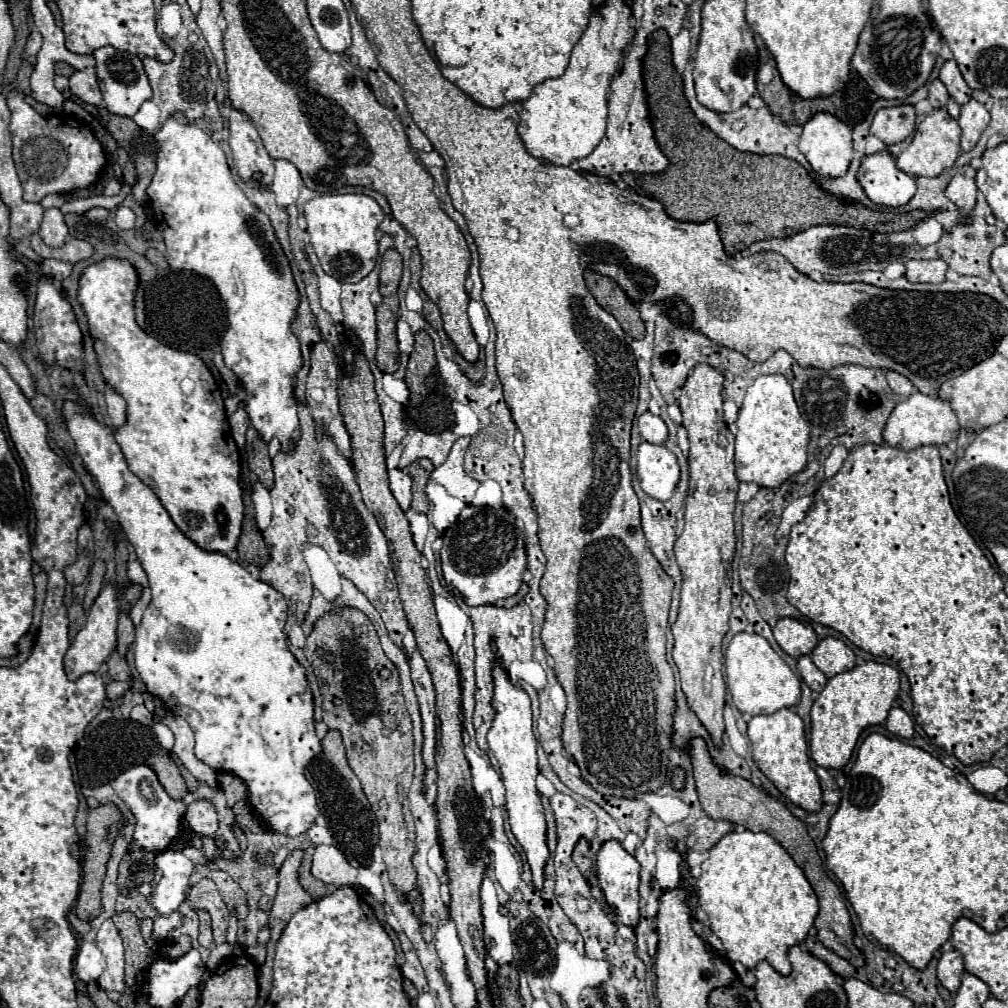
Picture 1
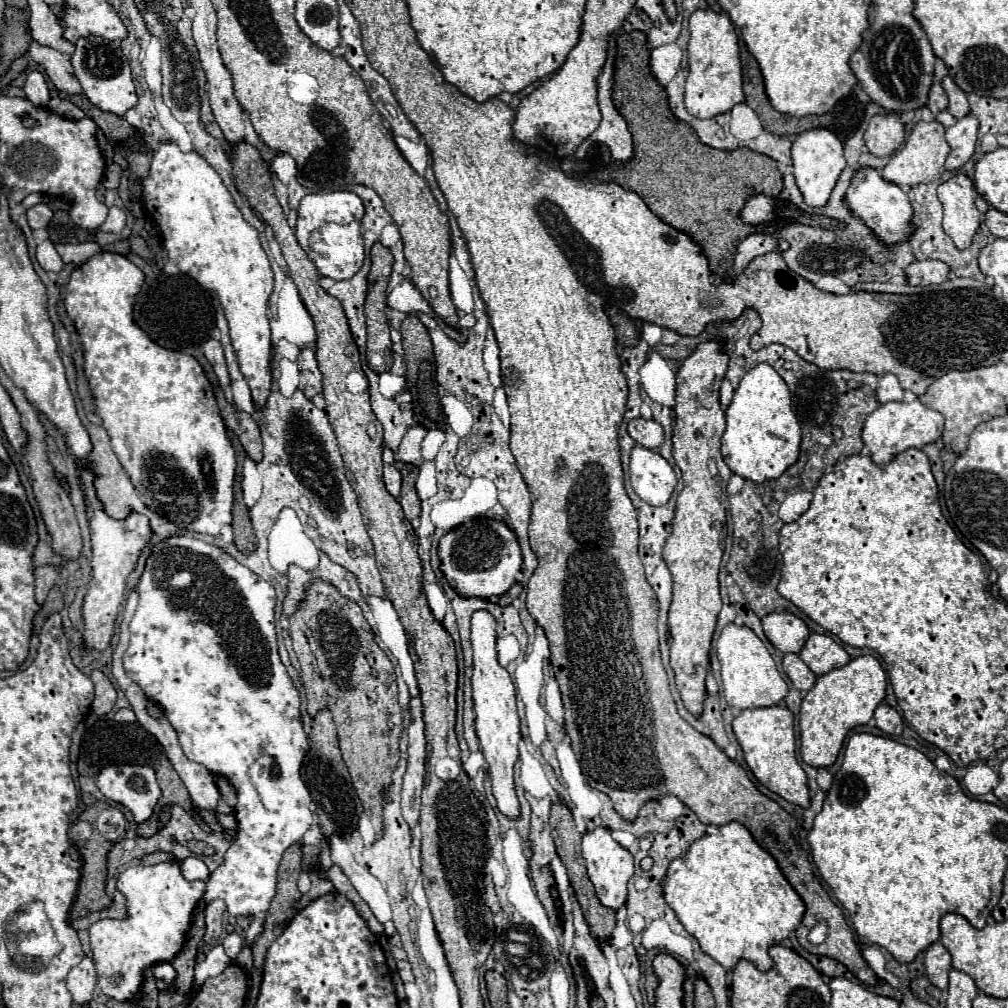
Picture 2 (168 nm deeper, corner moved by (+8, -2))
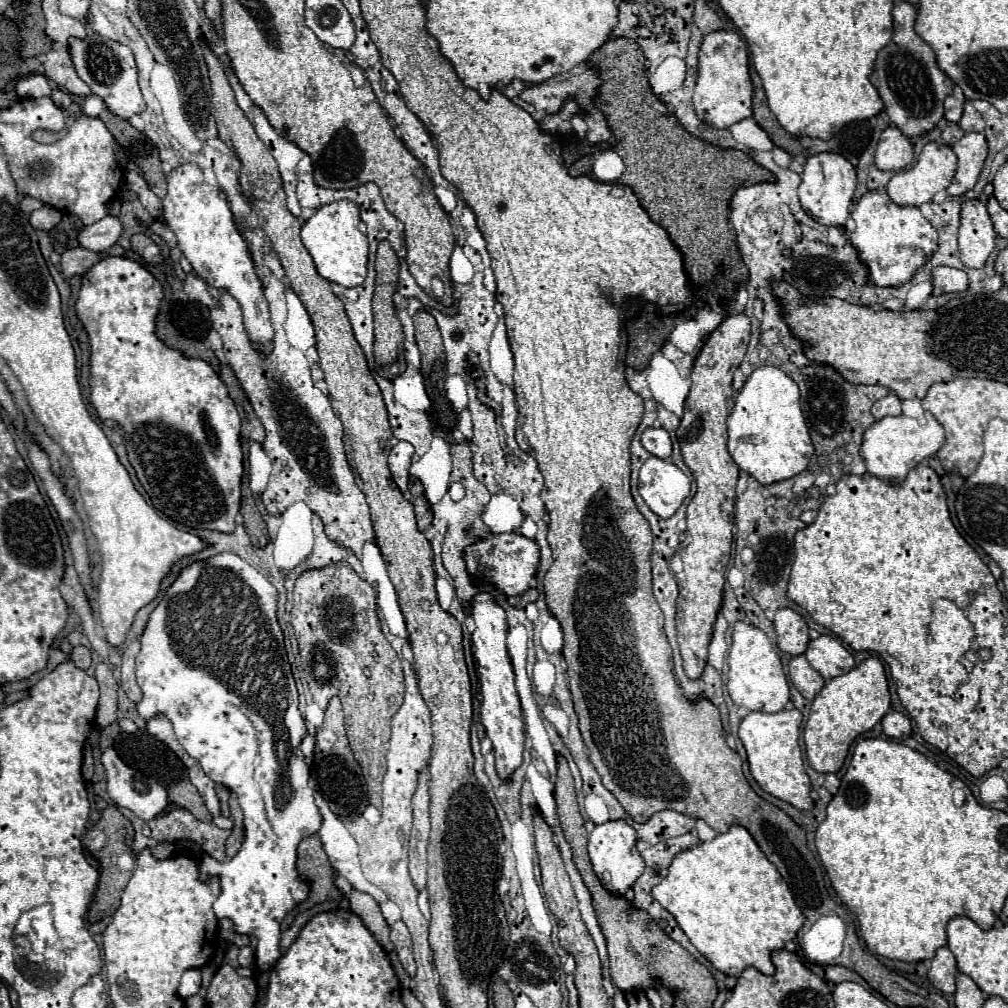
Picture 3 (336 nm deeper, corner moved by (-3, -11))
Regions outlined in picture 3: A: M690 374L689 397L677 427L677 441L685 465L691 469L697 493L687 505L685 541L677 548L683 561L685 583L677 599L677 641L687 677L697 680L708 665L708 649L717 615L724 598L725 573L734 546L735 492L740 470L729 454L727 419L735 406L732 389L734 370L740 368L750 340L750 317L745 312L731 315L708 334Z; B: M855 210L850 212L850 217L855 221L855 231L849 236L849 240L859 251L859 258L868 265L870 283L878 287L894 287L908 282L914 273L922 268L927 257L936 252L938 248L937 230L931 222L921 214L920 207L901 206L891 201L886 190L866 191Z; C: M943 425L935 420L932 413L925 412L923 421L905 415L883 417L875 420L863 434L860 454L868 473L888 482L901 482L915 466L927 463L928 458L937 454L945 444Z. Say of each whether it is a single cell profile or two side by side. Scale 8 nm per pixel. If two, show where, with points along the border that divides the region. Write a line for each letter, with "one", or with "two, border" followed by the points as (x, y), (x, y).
A: one
B: one
C: one

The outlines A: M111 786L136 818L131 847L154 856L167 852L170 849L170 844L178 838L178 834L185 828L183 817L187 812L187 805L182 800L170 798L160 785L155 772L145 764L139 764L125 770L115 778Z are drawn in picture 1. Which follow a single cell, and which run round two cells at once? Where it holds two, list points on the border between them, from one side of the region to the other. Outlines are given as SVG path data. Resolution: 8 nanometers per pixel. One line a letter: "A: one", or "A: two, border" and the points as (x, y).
A: one

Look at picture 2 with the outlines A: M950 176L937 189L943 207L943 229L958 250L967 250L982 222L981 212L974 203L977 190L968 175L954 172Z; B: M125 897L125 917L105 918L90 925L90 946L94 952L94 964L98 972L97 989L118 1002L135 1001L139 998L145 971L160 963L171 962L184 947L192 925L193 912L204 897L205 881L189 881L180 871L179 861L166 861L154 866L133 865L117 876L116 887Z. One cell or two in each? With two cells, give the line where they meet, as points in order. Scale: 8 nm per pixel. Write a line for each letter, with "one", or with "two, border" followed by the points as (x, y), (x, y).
A: one
B: one

